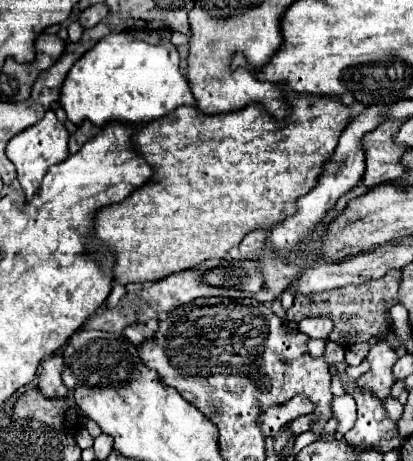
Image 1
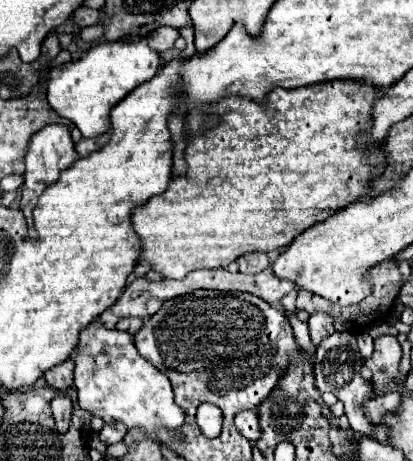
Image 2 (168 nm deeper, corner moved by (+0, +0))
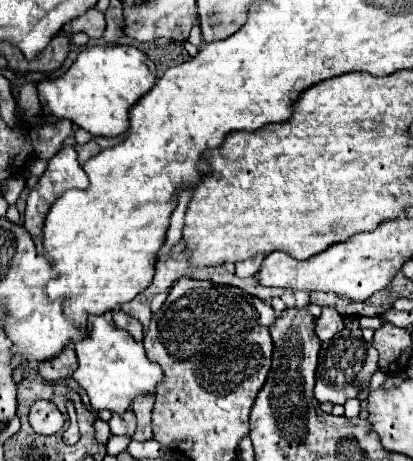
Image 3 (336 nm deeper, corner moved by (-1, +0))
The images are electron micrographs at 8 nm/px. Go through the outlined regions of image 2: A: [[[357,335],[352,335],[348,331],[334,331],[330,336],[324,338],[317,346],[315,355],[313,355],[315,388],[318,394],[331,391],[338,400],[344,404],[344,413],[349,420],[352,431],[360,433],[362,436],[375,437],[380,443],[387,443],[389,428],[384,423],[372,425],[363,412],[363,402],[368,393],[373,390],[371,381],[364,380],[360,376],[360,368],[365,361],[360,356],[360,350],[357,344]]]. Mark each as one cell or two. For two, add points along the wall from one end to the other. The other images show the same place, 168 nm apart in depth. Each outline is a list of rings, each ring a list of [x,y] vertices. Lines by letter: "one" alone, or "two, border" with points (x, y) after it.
A: one

